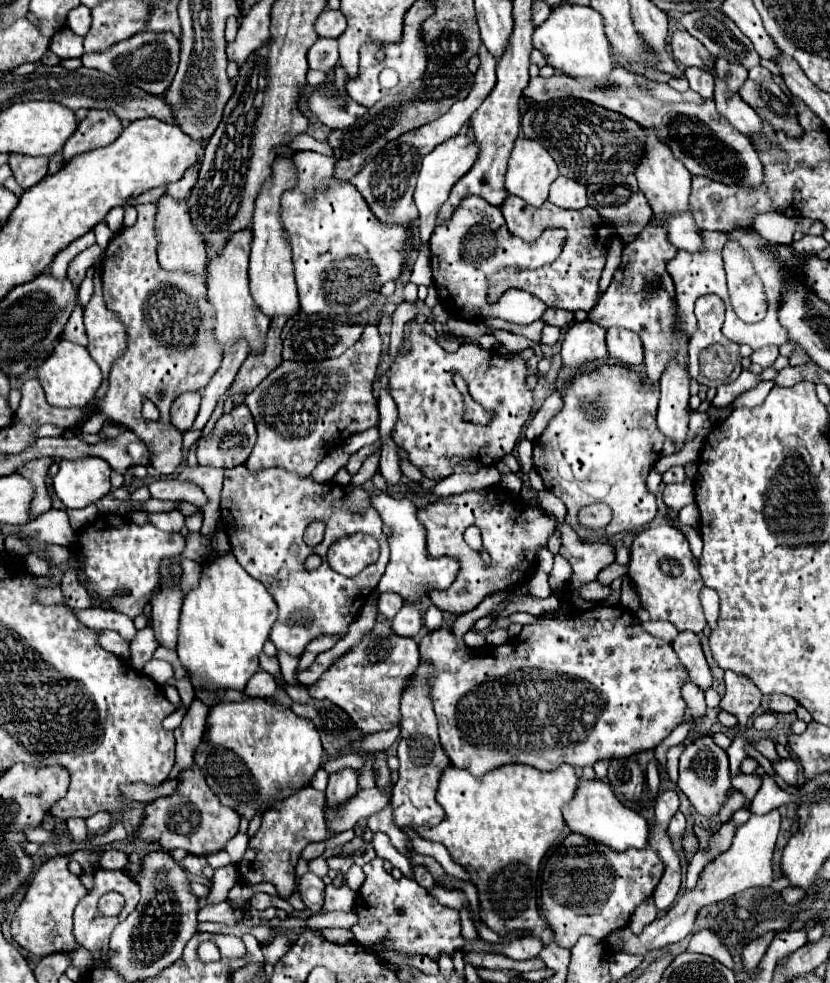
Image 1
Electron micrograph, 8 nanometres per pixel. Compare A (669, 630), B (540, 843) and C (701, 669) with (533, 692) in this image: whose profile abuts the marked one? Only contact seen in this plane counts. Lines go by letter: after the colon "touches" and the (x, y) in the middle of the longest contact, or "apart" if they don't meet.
A: touches (654, 635)
B: touches (514, 762)
C: touches (680, 661)

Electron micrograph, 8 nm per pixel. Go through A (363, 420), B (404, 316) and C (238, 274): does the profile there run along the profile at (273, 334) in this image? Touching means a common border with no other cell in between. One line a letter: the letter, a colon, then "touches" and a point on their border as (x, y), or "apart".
A: touches (266, 376)
B: apart
C: touches (264, 338)

